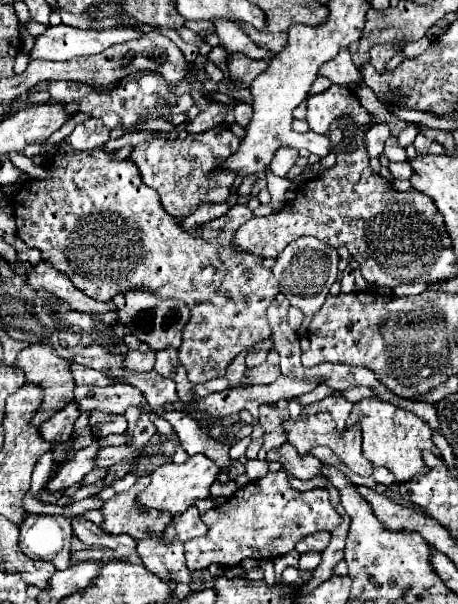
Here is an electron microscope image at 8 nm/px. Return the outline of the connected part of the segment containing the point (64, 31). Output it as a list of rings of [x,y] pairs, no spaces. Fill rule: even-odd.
[[[66,24],[48,26],[48,30],[34,38],[34,48],[28,60],[70,60],[74,56],[100,54],[112,44],[130,40],[132,30],[108,28],[108,30],[80,30]]]

